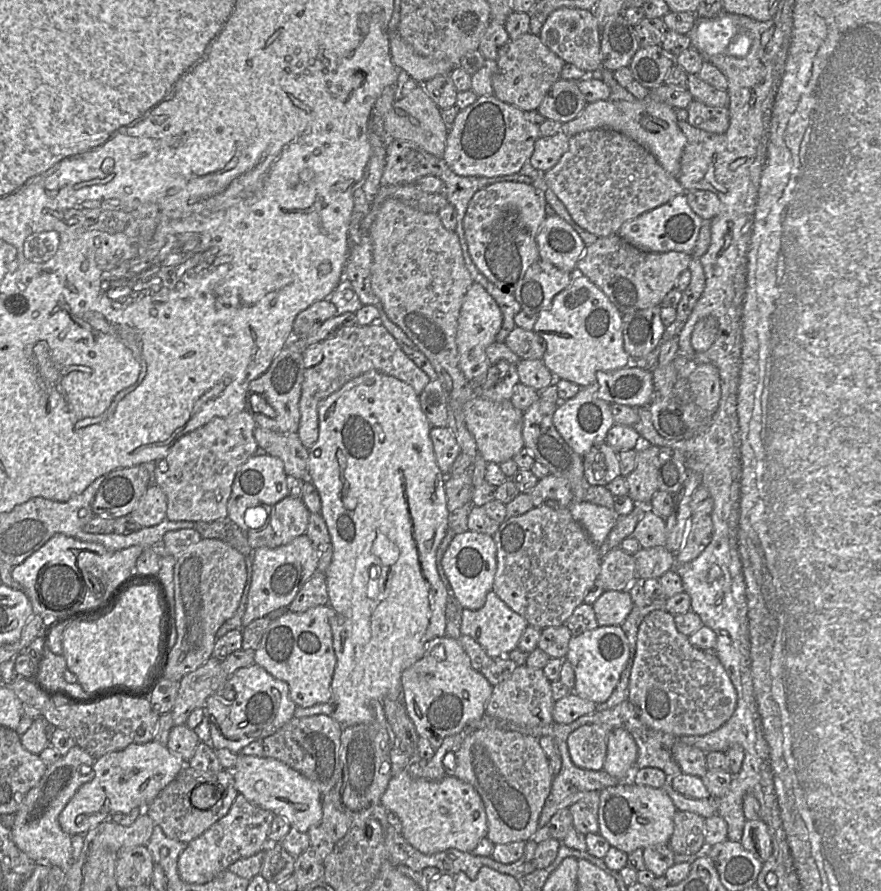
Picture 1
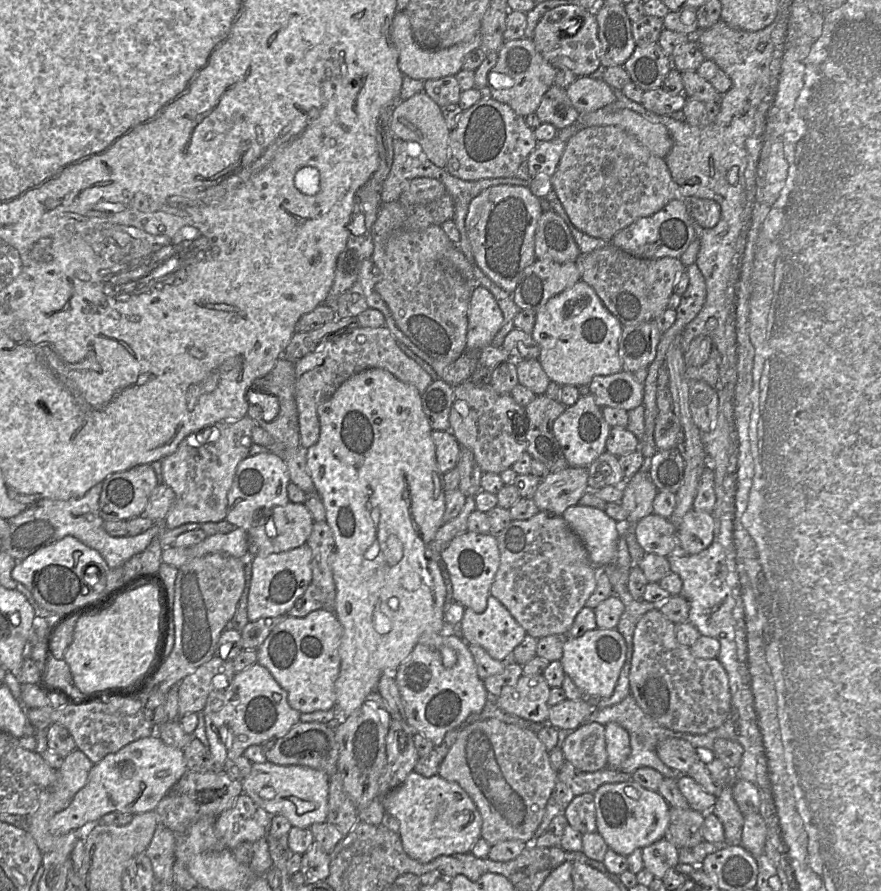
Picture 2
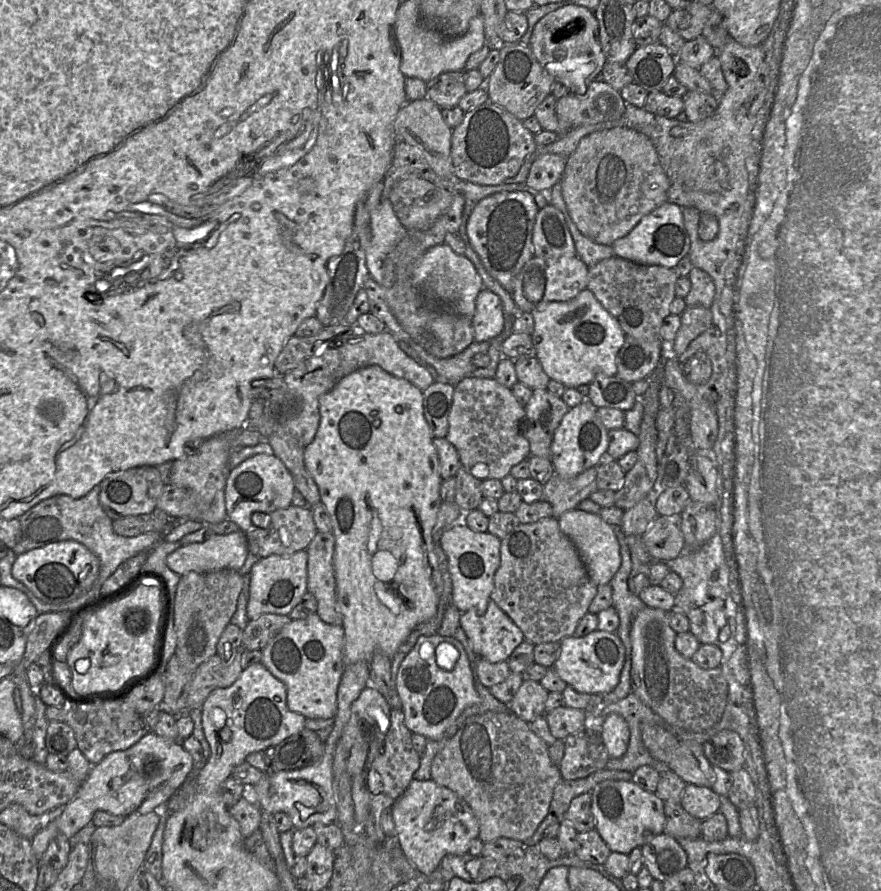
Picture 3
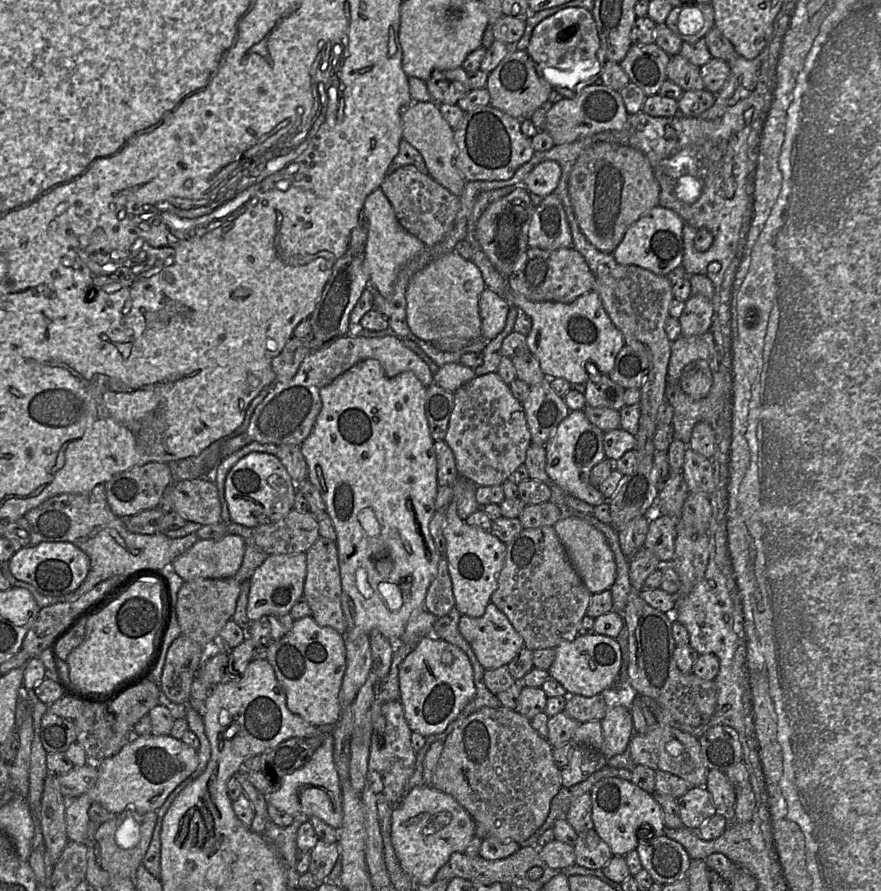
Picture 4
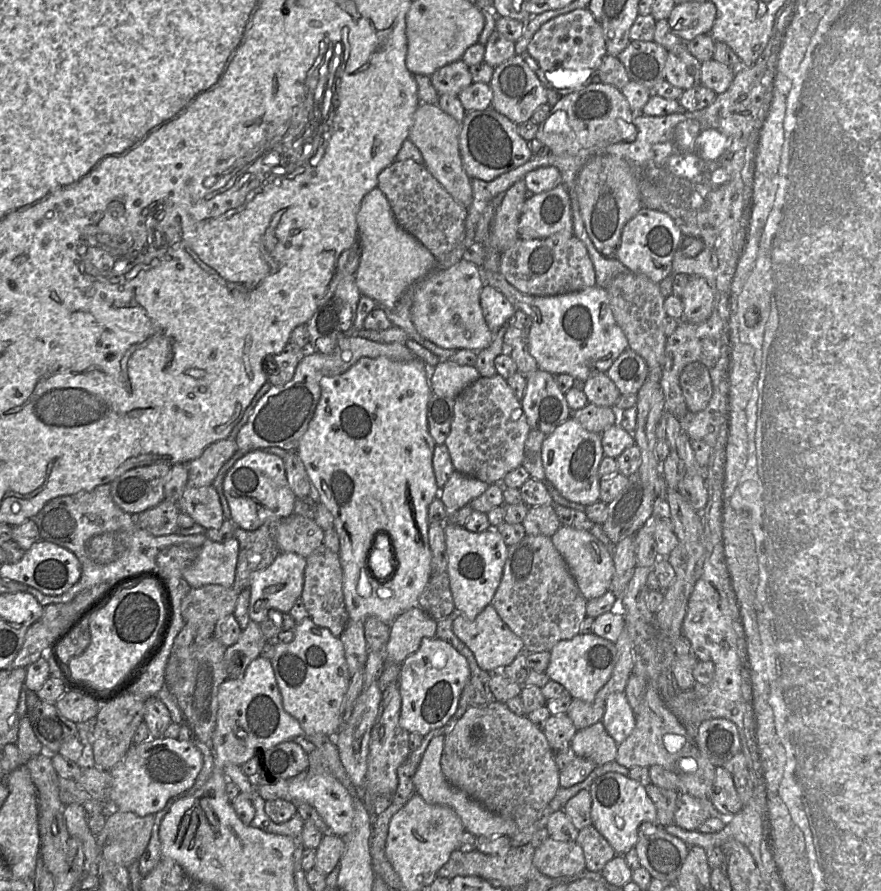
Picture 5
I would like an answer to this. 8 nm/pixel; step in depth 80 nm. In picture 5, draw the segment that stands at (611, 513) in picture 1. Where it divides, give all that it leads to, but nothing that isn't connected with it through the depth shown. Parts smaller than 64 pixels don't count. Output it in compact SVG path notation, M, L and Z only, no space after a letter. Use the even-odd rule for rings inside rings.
M560 526L552 535L551 540L587 600L598 598L610 589L614 575L613 557L600 540L587 531L568 526Z

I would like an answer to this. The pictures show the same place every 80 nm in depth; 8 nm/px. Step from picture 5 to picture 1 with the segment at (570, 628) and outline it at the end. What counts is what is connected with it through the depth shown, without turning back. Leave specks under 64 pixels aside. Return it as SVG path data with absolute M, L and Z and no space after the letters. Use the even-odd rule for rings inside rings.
M555 502L533 507L528 512L506 519L493 535L496 543L497 570L493 589L514 612L523 616L529 625L545 629L563 625L584 598L600 573L600 546L595 545L583 526L572 516L569 508Z

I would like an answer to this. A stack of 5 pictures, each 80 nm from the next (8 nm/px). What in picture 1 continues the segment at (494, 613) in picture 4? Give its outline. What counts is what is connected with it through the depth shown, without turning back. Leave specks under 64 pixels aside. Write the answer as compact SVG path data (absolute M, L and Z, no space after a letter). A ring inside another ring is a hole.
M494 591L486 596L486 602L479 610L463 608L460 625L461 635L474 639L488 656L500 658L509 656L509 653L518 648L518 643L528 626L526 619L510 609Z

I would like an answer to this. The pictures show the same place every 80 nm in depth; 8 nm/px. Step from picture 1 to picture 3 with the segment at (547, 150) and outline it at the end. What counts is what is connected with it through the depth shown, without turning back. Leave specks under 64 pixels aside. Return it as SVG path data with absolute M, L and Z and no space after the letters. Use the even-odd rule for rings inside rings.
M558 154L539 156L531 165L526 185L537 191L549 190L560 181L567 158Z

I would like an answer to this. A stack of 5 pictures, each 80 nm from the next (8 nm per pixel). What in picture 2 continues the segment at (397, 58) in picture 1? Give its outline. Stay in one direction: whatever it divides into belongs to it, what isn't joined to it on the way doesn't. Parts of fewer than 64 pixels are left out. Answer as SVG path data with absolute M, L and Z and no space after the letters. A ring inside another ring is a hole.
M405 11L396 12L391 24L391 39L398 50L398 66L403 76L409 76L423 82L445 76L455 76L463 69L467 54L480 48L482 45L482 38L480 33L478 33L470 41L462 42L449 48L438 50L425 49L414 39L410 20Z

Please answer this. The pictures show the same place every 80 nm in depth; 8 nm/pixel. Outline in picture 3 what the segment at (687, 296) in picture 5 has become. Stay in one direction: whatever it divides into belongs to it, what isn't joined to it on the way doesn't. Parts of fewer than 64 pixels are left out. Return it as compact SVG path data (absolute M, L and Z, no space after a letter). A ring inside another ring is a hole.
M703 306L686 307L680 315L680 328L668 349L670 354L677 358L682 355L691 341L709 329L712 318L710 308Z

